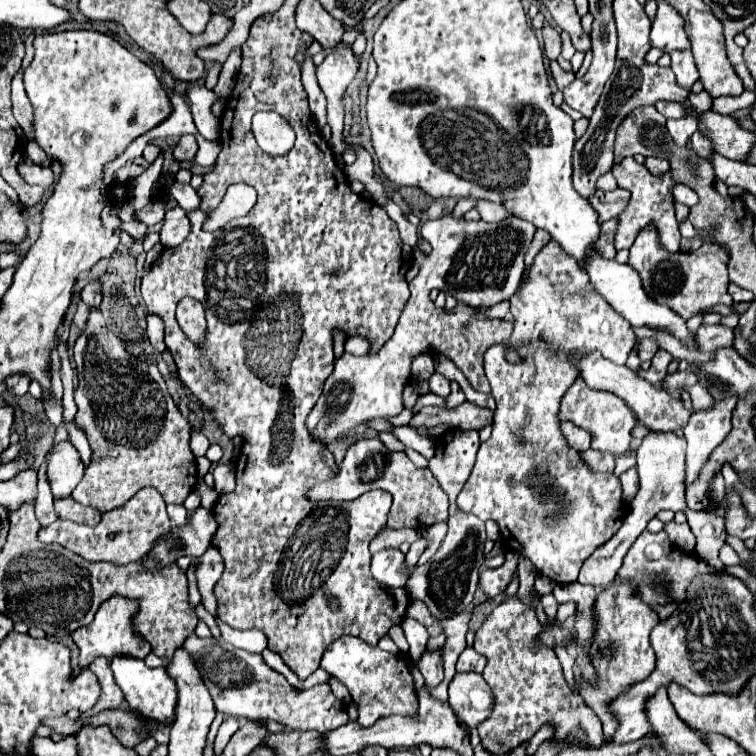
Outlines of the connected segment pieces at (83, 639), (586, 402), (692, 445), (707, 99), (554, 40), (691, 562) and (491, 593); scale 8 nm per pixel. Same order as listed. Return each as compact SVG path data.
M110 596L108 600L104 600L94 616L94 620L88 626L82 626L78 630L72 632L74 642L80 648L80 668L86 668L94 658L98 656L106 656L110 660L110 656L138 656L144 658L146 654L152 652L150 644L138 636L132 628L134 628L134 618L138 614L138 606L140 606L140 598L126 598L126 596Z
M574 380L574 384L566 390L560 402L560 412L558 419L562 421L574 422L576 426L584 428L592 436L592 448L598 452L610 452L612 456L622 456L630 450L632 442L632 430L638 424L634 412L626 406L626 402L610 392L598 392L588 388L582 380Z
M722 400L716 402L714 408L706 412L694 412L690 416L688 426L684 428L688 450L686 450L686 480L684 486L688 488L694 484L700 476L702 466L710 458L712 450L726 438L726 434L732 430L730 426L730 414L736 400Z
M702 90L700 94L690 94L688 100L696 112L708 112L712 108L712 96L706 90Z
M544 22L544 54L546 58L552 62L560 56L560 48L562 48L562 42L560 42L560 30L558 28L552 28L548 22Z
M646 530L644 534L638 536L638 540L628 550L618 576L622 580L634 578L642 592L642 598L646 598L646 604L650 604L650 608L654 608L658 612L658 616L664 620L666 616L670 616L670 612L674 612L676 602L682 600L686 584L690 584L690 580L702 572L718 572L718 570L714 570L712 566L702 562L696 554L686 556L680 548L676 548L668 540L668 536L664 532L650 534Z
M506 550L506 552L504 552L504 558L506 558L506 560L504 560L504 564L502 564L500 568L494 568L494 570L492 570L492 568L484 568L484 570L480 570L478 590L480 590L482 594L486 594L488 598L494 598L494 596L498 596L498 594L502 594L502 592L506 590L512 572L514 572L516 566L518 566L520 554Z

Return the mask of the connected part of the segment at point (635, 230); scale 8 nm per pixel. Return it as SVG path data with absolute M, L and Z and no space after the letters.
M626 158L622 162L618 162L612 168L614 178L618 180L620 188L630 190L630 204L626 206L626 210L618 216L620 224L618 224L618 232L616 232L616 250L622 248L630 248L636 240L636 236L648 226L654 224L660 244L664 247L666 252L676 253L680 250L681 234L678 230L678 222L674 216L674 196L672 196L672 186L676 184L672 178L672 170L654 176L648 172L648 168L644 164L636 164L634 158Z

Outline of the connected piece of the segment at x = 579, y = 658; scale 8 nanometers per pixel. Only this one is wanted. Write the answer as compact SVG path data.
M579 582L554 586L556 600L566 600L576 604L574 614L574 632L576 632L576 666L582 680L596 684L598 676L592 666L590 646L596 638L598 628L598 616L596 616L596 590L590 585L582 585Z

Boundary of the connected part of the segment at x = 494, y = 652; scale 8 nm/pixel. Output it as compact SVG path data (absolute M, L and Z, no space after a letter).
M514 594L494 608L494 612L476 632L474 650L488 658L482 678L488 682L494 694L492 712L484 722L478 724L478 734L482 746L492 754L510 752L520 742L530 740L546 722L556 726L556 740L586 740L596 748L602 744L600 718L586 706L582 696L568 688L554 650L538 646L540 630L542 624L538 622L534 606L522 602Z

